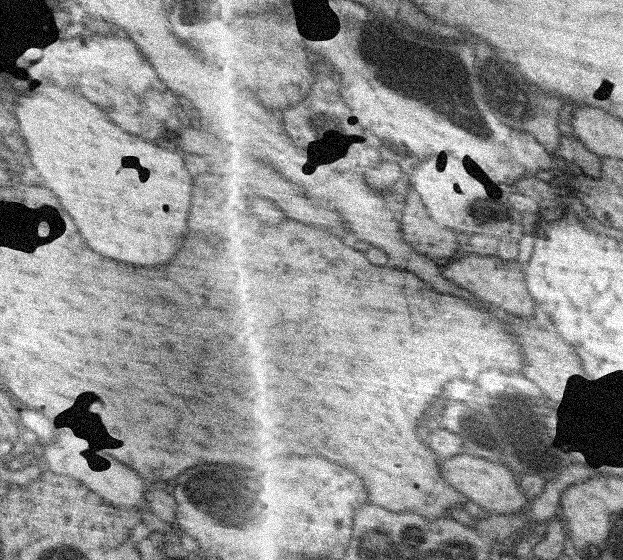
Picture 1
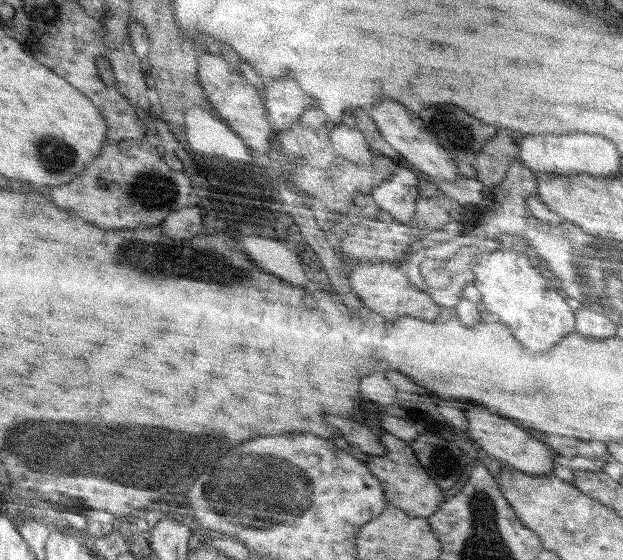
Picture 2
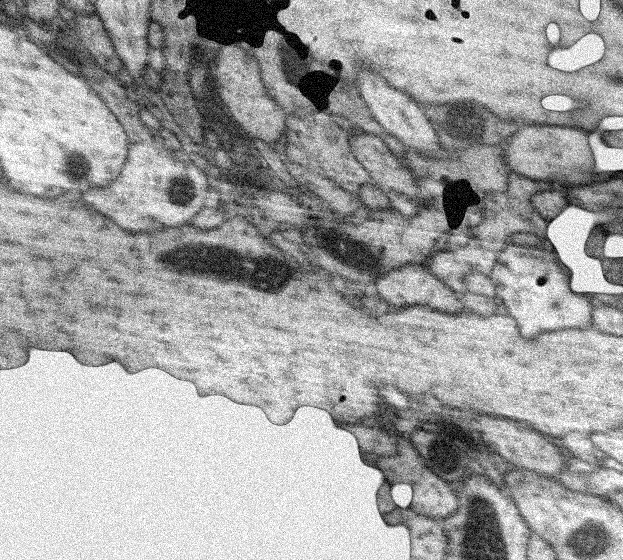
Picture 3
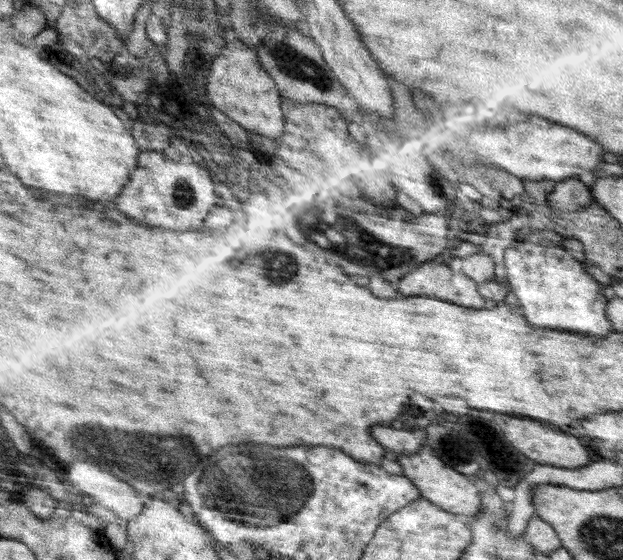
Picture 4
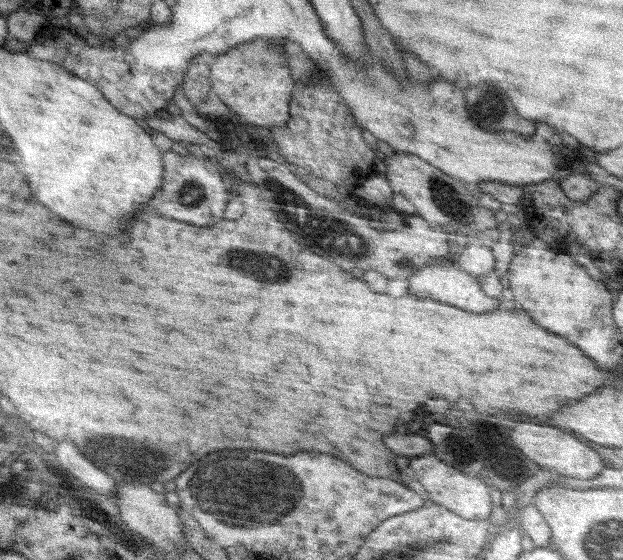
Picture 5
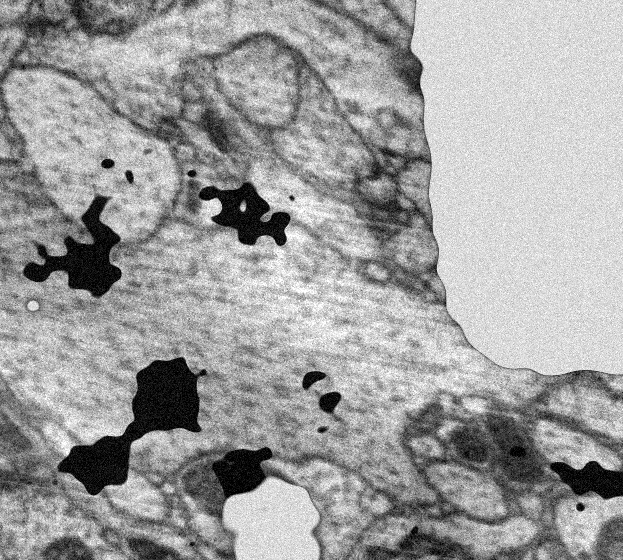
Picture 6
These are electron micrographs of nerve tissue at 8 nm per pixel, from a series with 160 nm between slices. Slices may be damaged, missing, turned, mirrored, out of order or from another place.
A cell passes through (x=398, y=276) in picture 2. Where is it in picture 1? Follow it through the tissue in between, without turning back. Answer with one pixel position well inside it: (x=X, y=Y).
(x=505, y=285)

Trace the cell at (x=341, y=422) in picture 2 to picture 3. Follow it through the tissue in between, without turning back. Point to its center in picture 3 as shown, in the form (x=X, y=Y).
(x=366, y=439)

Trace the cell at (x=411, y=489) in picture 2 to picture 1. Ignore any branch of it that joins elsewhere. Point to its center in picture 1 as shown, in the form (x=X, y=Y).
(x=493, y=487)

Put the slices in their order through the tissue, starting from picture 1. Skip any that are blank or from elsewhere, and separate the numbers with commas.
1, 6, 5, 4, 3, 2

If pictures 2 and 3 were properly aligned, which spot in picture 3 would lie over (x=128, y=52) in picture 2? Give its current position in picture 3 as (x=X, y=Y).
(x=136, y=53)

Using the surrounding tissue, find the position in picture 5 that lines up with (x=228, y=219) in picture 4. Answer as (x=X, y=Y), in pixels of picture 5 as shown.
(x=232, y=213)

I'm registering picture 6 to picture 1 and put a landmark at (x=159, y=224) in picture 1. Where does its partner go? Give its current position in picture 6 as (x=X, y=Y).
(x=158, y=214)

